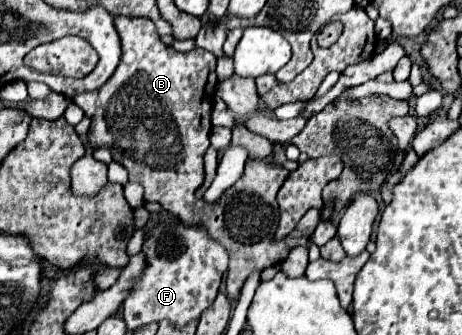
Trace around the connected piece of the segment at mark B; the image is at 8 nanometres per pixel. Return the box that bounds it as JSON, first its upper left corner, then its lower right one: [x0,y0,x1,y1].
[74,16,320,298]

